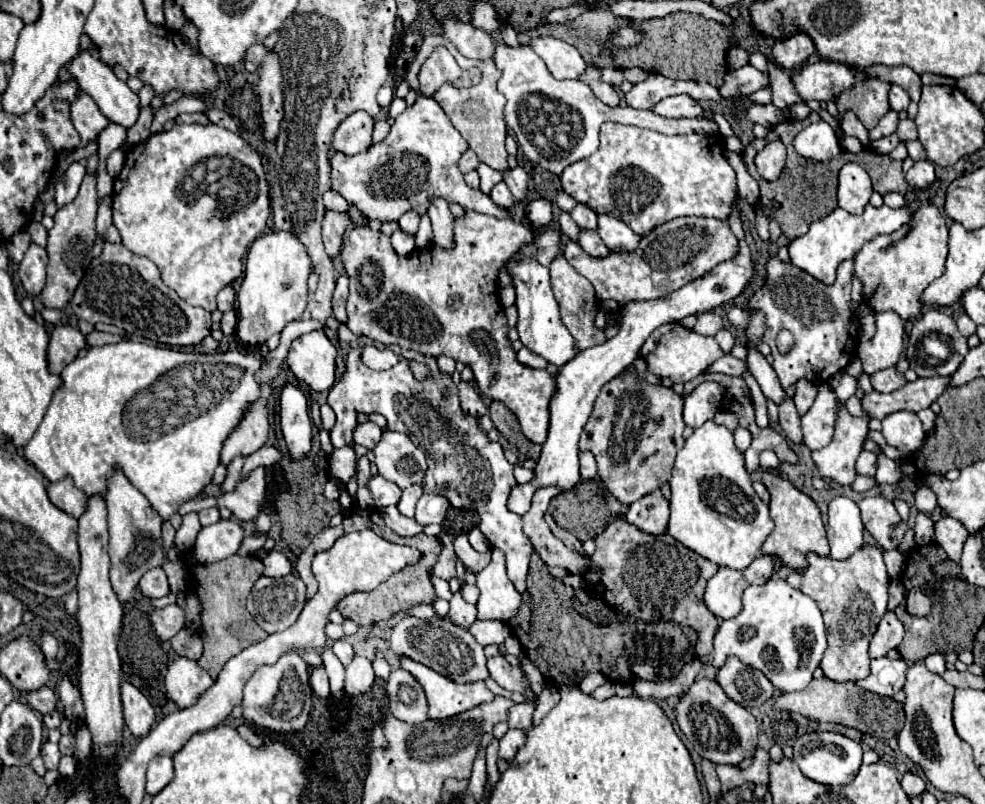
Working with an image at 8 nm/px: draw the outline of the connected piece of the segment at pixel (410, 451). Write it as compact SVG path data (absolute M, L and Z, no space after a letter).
M383 432L373 454L379 474L397 484L401 490L423 482L427 470L425 452L419 450L407 434Z

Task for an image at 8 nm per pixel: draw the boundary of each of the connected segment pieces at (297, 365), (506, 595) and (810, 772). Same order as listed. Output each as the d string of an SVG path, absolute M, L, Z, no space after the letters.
M313 330L293 340L287 356L291 372L313 390L329 390L335 382L337 348L323 330Z
M499 548L491 550L491 562L477 574L475 584L481 590L477 600L477 620L509 622L517 614L521 594L507 578L505 554Z
M811 732L795 740L793 746L793 760L801 768L801 772L825 786L843 786L855 780L857 770L861 766L861 744L857 740L851 740L843 734L833 734L833 732Z

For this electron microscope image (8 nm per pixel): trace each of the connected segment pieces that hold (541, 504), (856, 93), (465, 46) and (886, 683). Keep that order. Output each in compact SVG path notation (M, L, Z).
M537 488L535 496L533 496L533 506L531 510L523 516L523 530L529 536L533 550L541 556L541 560L549 566L561 566L573 574L583 574L587 572L587 568L591 568L591 560L589 556L567 548L561 540L557 540L549 526L545 524L545 512L549 506L549 500L553 496L557 496L561 492L561 488Z
M865 78L857 82L853 88L843 90L837 96L835 102L839 116L845 116L847 110L853 110L867 130L875 128L879 118L889 110L889 88L889 82L877 78Z
M455 16L443 20L445 38L449 38L465 58L489 60L493 58L493 38L491 34L473 28L471 24L457 22Z
M903 658L871 660L871 674L863 680L857 680L855 684L861 686L863 690L869 690L869 692L875 692L881 696L895 696L905 684L907 668L909 666Z

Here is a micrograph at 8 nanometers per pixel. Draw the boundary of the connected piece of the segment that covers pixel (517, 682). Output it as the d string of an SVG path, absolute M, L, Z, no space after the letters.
M503 656L489 658L487 668L489 668L489 674L497 680L499 686L503 686L509 692L519 692L529 700L535 700L535 692L531 688L527 674L523 672L523 668L511 666Z

